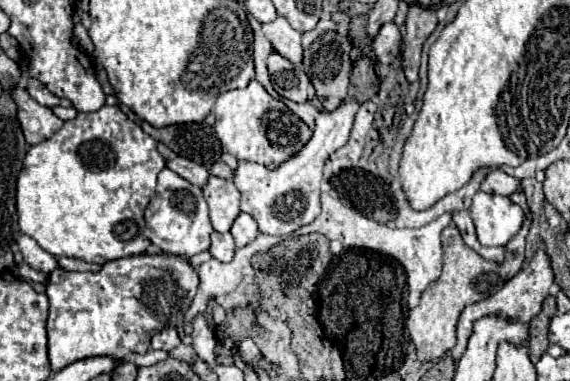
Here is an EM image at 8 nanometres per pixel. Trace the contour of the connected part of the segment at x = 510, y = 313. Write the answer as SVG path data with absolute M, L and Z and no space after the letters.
M538 247L538 251L534 253L532 261L522 269L518 271L496 295L492 295L490 299L484 299L484 301L478 301L470 307L466 307L458 319L458 341L456 341L456 347L450 351L452 357L458 361L460 355L464 353L466 349L466 339L470 337L472 333L472 323L482 317L484 313L502 313L506 315L508 319L522 319L522 321L530 321L534 315L538 315L540 307L542 307L542 301L548 297L548 289L550 285L554 283L554 271L552 271L552 265L550 265L550 257L544 249Z

